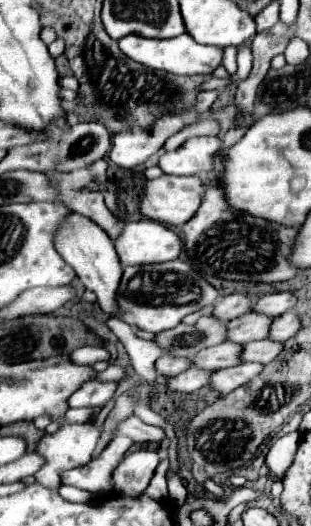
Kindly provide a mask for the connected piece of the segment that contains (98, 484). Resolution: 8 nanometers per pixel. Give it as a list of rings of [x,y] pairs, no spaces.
[[[120,435],[114,437],[114,441],[110,441],[110,445],[106,445],[106,449],[98,453],[98,457],[92,457],[90,463],[62,473],[62,483],[92,493],[112,491],[114,489],[112,471],[118,467],[130,445],[132,445],[130,437],[120,437]]]

